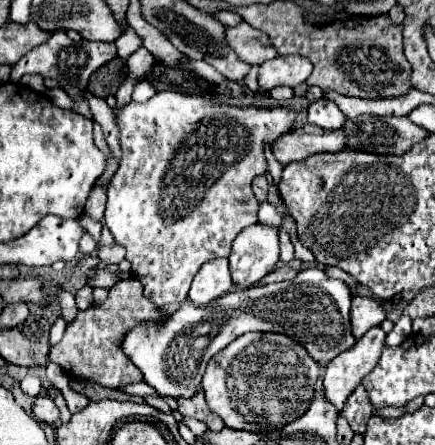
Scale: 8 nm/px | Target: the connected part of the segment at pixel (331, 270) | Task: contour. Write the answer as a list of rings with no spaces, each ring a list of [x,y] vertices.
[[[326,267],[325,272],[330,278],[343,280],[350,287],[350,289],[356,289],[358,286],[356,279],[354,279],[351,275],[349,275],[339,267]]]

